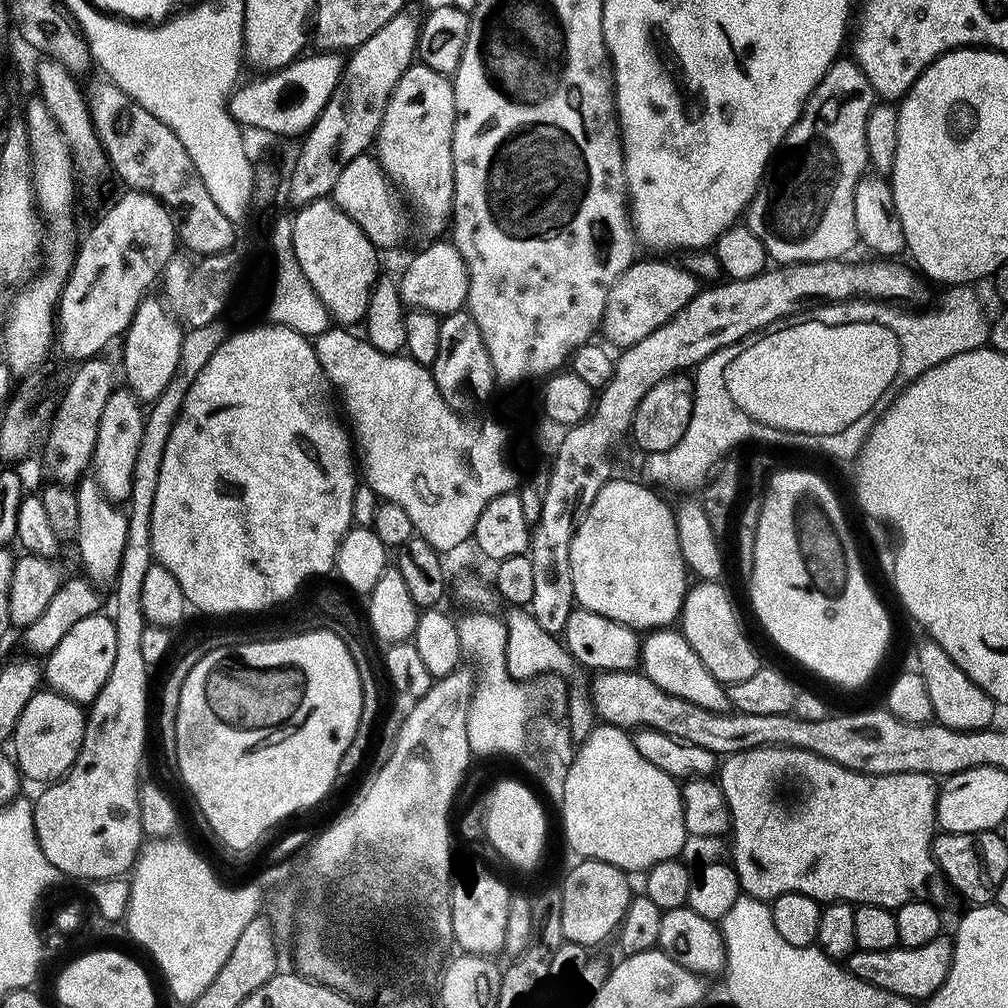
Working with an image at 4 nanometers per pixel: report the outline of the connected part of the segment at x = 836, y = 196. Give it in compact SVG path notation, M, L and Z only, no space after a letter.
M837 58L832 63L832 68L822 82L818 82L804 103L802 114L786 134L778 156L780 176L775 170L769 171L746 209L746 226L763 242L769 257L777 265L839 260L847 257L847 252L858 244L854 224L854 190L869 167L866 122L878 97L855 59L844 59Z

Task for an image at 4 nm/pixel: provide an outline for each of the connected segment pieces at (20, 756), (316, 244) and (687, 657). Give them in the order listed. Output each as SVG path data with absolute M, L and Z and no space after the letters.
M37 690L26 702L10 741L10 752L21 777L47 786L68 775L78 758L78 750L82 750L85 719L85 709L70 698L51 690Z
M331 199L315 200L299 209L297 216L290 221L292 237L294 238L294 254L298 258L298 266L302 266L302 274L314 286L318 298L332 311L332 319L340 326L354 326L368 315L368 307L372 298L372 288L375 287L380 264L376 261L378 249L366 238L364 231L349 218L344 211Z
M671 627L661 628L649 631L643 637L640 645L640 664L644 675L650 678L650 682L654 682L654 686L666 690L666 694L674 698L684 698L686 702L694 702L694 706L702 706L702 710L719 713L722 708L720 681L714 678L714 674L710 674L710 670L706 670L702 658L694 654L694 646L690 646L683 631L672 631Z

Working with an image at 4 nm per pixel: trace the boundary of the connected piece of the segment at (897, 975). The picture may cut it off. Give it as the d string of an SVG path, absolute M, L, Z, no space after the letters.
M947 935L926 942L926 946L890 950L857 950L846 961L847 971L852 972L862 982L880 988L889 996L901 996L913 1002L923 1002L933 996L946 982L946 974L952 965L952 940Z

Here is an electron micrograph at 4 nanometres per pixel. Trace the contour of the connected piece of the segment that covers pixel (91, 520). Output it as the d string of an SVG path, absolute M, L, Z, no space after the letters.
M95 478L80 480L74 491L78 498L78 530L74 547L80 551L80 560L84 563L83 575L97 585L111 585L119 574L123 551L126 550L127 511L104 493Z

